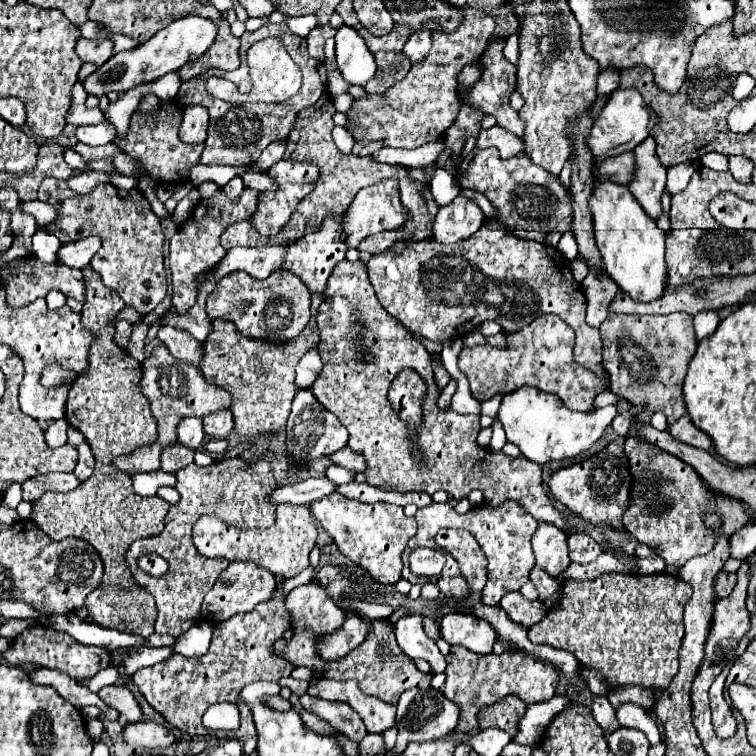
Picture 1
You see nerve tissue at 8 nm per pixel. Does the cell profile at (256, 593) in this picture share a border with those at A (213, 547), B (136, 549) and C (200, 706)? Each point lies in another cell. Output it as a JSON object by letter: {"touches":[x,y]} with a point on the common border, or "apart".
{"A":{"touches":[258,565]},"B":{"touches":[211,589]},"C":{"touches":[247,611]}}

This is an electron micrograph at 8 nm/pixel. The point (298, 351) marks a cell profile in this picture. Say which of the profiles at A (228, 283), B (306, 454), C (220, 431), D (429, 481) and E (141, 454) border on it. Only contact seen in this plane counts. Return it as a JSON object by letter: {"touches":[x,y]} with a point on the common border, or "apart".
{"A":{"touches":[268,339]},"B":{"touches":[290,409]},"C":{"touches":[233,418]},"D":{"touches":[316,320]},"E":{"touches":[217,385]}}

